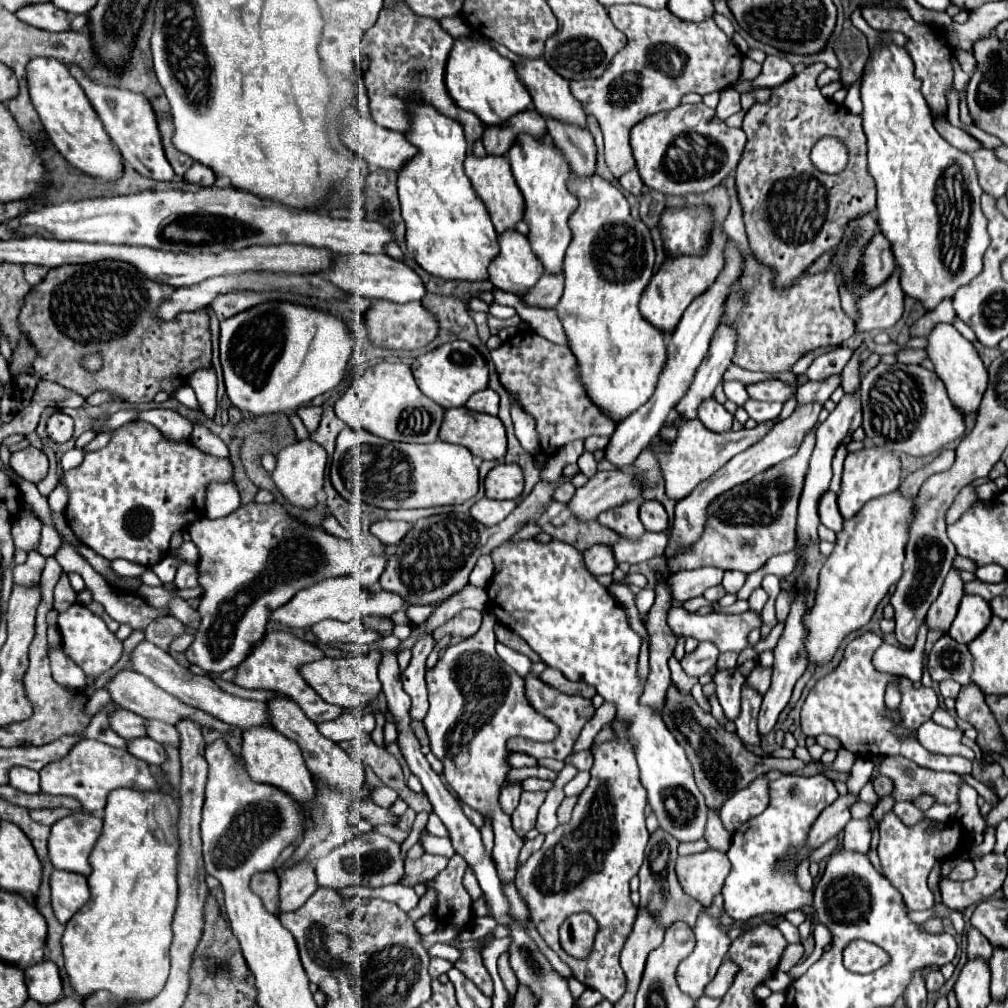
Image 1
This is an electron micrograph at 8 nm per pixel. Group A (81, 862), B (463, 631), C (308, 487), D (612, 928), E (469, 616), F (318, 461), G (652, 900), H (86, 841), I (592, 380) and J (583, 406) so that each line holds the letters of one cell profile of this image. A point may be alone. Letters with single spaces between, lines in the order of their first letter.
A H
B E
C F
D
G
I
J

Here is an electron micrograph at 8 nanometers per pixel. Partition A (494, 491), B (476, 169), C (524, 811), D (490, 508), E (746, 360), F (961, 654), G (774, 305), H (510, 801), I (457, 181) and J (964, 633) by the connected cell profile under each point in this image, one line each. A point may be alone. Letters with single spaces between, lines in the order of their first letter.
A
B
C
D
E G
F
H
I
J

